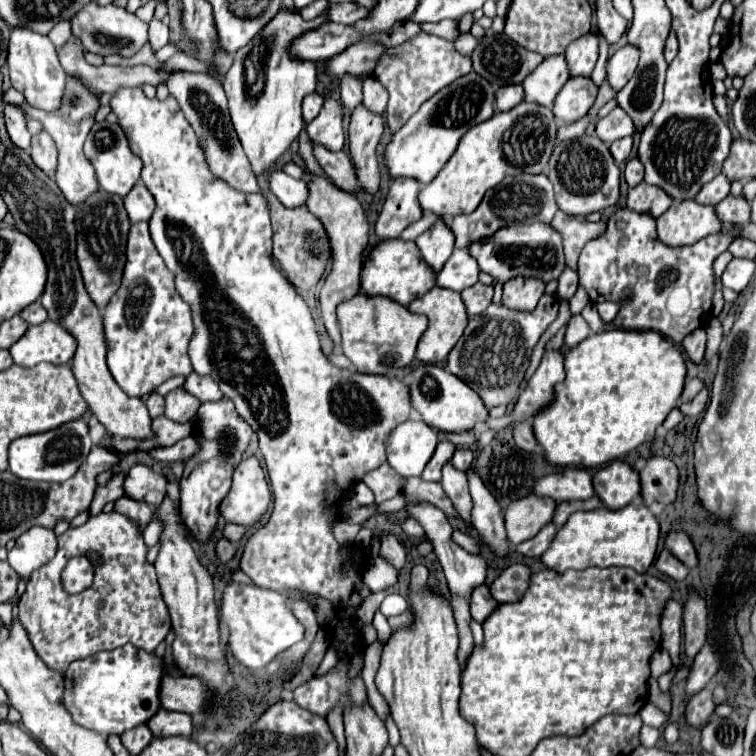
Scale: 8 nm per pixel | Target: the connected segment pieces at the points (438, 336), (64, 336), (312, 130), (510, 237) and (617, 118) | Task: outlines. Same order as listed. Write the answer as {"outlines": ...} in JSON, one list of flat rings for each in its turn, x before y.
{"outlines":[[[435,286,427,294,417,298,415,302,411,302,409,310,415,312,415,314,425,314,429,318,429,328,427,328,427,332,421,336,421,340,417,344,415,358,419,362,423,362,423,364,443,362,447,358,447,352,451,352,451,348,455,346,455,340,459,340,459,336,463,334,463,330,467,326,467,312,465,312,465,304,463,304,461,296,457,292]],[[51,320,29,326,25,336,9,348,15,364,25,368,33,368,39,362,65,364,73,358,75,350,77,340,65,328]],[[327,98,319,116,307,124,309,138,327,150,341,150,345,142,343,108,335,98]],[[517,224,499,228,487,240,475,240,469,244,469,254,477,260,479,268,499,282,507,282,511,276,539,276,543,282,555,280,565,268,563,244,559,234,547,224]],[[615,106,605,118,601,118,597,122,597,136,611,144,619,138,625,138,625,136,631,136,635,132,635,126,633,126,633,120,631,116,621,108,621,106]]]}

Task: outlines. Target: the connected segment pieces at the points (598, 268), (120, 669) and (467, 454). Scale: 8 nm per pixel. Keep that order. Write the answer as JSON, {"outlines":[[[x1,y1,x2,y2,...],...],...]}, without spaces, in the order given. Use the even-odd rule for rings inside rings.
{"outlines":[[[619,208,611,214,607,224,607,234,599,240,591,240,585,244,579,258,579,284,587,290,592,302,600,299,615,300,621,304,617,320,613,322,617,328,627,330,659,330,673,344,679,344,689,332,707,322,707,314,711,310,713,300,713,260,729,248,729,244,737,238,737,234,711,234,691,246,669,248,657,236,655,218,649,212,635,212,631,208]],[[133,644,119,646,109,652,75,660,65,672,65,708,79,726,109,734,123,734,139,724,145,724,159,712,159,688,165,674,165,662,153,652,135,648]],[[457,448,455,456,451,458,451,464,457,470,461,470,461,472,467,472,469,466,471,466,471,462,473,462,473,452,471,450,465,450,465,448]]]}

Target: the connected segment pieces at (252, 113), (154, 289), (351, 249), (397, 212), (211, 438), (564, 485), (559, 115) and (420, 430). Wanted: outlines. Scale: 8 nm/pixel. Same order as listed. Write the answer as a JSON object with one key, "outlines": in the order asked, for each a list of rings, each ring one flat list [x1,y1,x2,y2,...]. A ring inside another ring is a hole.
{"outlines":[[[281,6,279,12,271,18,271,22,267,22,259,34,243,48,239,48,235,52,235,58,233,58,233,66,231,70,225,74,225,80,223,80,223,88,225,88,225,94,227,94,227,100,229,100,229,112,231,112,231,122,235,126,235,132,245,148,245,154,255,170,255,174,263,174,269,170,269,166,281,158,283,152,289,150,291,142,299,136,301,128,303,128,303,116,301,116,301,100,303,96,315,92,315,86,317,86,317,64,315,62,309,62,309,60,297,60,293,56,289,56,289,46,291,42,301,36,301,32,309,32,309,30,315,30,321,22,325,22,327,18,325,16,317,16,315,20,303,20,299,10,297,8,285,8],[259,54,261,56,261,84,257,88,257,82,255,82,255,88,247,84,247,62,251,62,251,58]],[[147,222,131,224,127,238,127,262,119,290,111,296,103,312,107,366,129,396,151,394,171,376,191,374,187,356,189,340,195,332,191,306,175,288,175,274,165,266,153,246]],[[303,170,303,180,307,182,307,188,309,188,309,196,307,196,305,204,307,204,309,212,315,214,323,222,323,226,327,228,327,234,331,236,333,270,323,282,319,302,321,302,321,314,323,314,325,328,327,328,331,340,335,342,335,346,339,346,341,334,339,334,339,324,337,324,335,310,343,300,353,298,361,290,361,282,359,282,361,252,365,250,367,240,369,240,369,222,367,222,367,216,363,212,363,206,359,204,359,200,353,194,339,190,329,178,319,176,315,172,309,172,309,170]],[[393,180,381,214,375,222,375,234,381,240,399,238,401,232,423,216,417,194,421,186,415,180]],[[223,398,213,404,201,404,197,412,197,428,199,428,197,438,201,440,201,450,195,454,195,458,185,462,185,472,181,478,179,512,191,536,197,542,207,544,215,532,219,520,219,504,223,496,227,496,229,492,235,464,243,458,243,452,249,446,253,430,237,414,235,404,229,398]],[[569,466,561,472,539,478,533,484,533,494,549,496,555,502,565,502,565,500,587,500,595,492,593,492,591,474,587,470]],[[581,76,569,78,555,98,553,114,559,122,571,124,587,114,587,110,595,102,595,96,597,96,597,86,591,82,591,78,587,80,583,80]],[[407,420,387,440,387,462,405,478,421,476,437,442,439,434,423,420]]]}

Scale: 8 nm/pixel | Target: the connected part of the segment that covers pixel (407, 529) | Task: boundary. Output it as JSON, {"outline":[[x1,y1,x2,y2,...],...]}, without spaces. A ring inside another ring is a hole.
{"outline":[[407,518,407,520,401,524,401,528,403,528,403,532,405,532,407,536,415,536,415,538,421,538,421,536,423,536,423,526,421,526,415,518]]}

